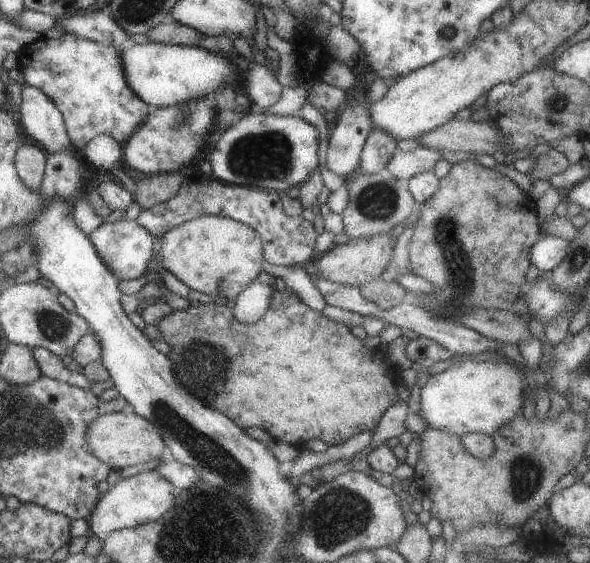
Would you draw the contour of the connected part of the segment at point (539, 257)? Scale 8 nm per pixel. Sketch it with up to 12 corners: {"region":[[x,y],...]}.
{"region":[[541,235],[529,247],[530,265],[550,273],[565,260],[567,239]]}

